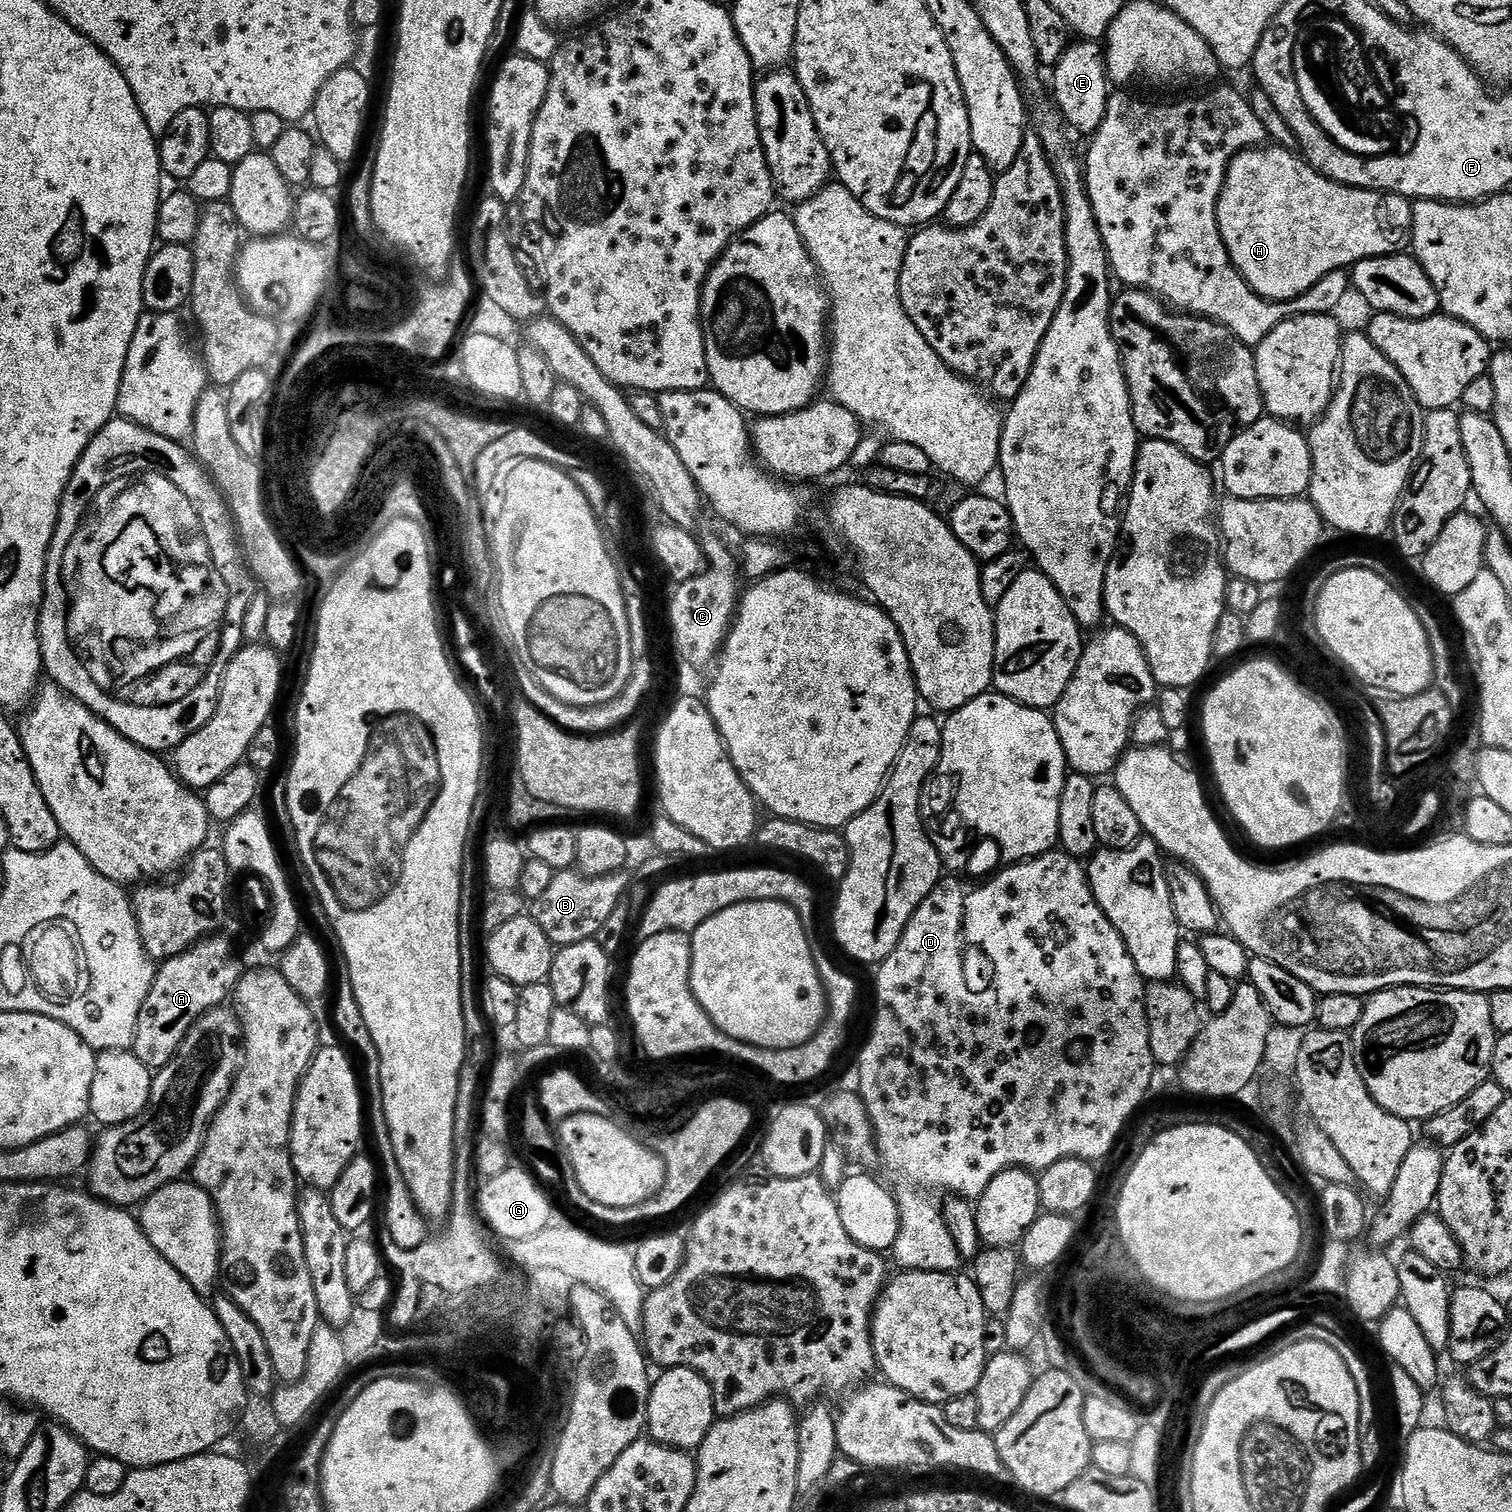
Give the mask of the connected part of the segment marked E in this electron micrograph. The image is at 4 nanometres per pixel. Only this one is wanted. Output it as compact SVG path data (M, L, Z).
M1077 39L1069 43L1066 54L1051 69L1052 84L1050 80L1050 92L1054 97L1054 103L1060 119L1073 133L1081 132L1085 138L1091 137L1102 126L1102 118L1106 118L1106 106L1110 95L1110 81L1108 79L1108 65L1104 62L1104 48L1097 41Z

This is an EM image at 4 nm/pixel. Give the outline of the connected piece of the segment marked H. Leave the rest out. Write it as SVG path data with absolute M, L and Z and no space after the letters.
M1257 146L1239 152L1228 164L1228 173L1224 179L1224 189L1218 198L1218 226L1222 234L1222 242L1230 254L1232 264L1244 276L1244 280L1259 296L1265 300L1296 300L1306 290L1314 286L1326 274L1351 269L1353 264L1375 256L1395 256L1403 253L1412 242L1412 206L1413 201L1404 196L1389 196L1383 192L1371 192L1361 188L1342 186L1338 182L1330 182L1330 178L1322 178L1296 152L1275 146Z

